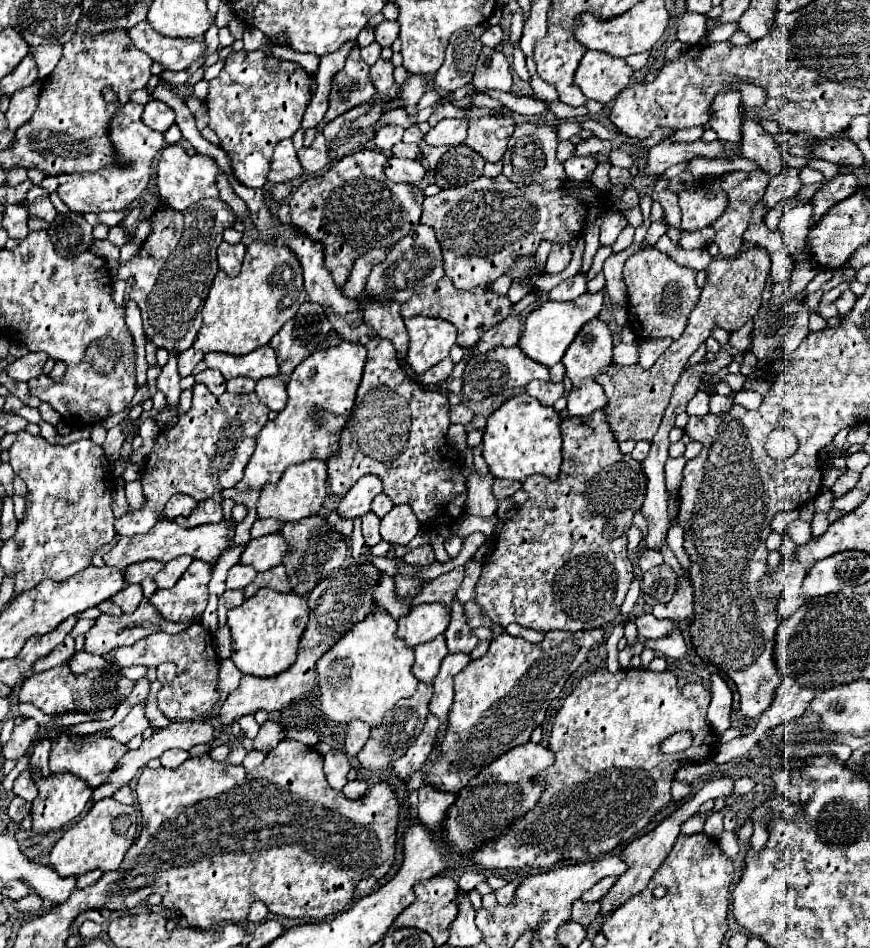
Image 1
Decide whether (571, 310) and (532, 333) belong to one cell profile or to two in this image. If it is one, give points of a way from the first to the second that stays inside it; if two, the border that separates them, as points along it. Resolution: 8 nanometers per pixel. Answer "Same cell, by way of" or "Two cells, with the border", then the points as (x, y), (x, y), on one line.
Same cell, by way of (551, 322)

